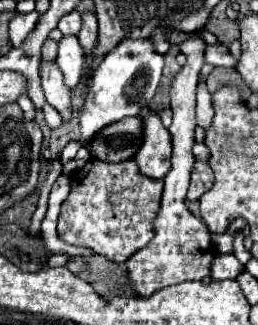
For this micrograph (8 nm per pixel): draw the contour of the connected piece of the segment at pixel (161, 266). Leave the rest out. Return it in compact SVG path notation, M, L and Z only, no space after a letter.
M191 37L183 41L181 53L187 55L187 65L177 73L173 87L171 87L171 111L173 123L169 127L173 139L173 153L171 153L171 169L165 175L165 189L161 199L161 209L155 219L155 237L143 249L129 257L127 269L131 277L131 287L139 295L151 295L155 289L163 289L167 285L177 285L183 281L201 281L209 275L211 261L215 257L215 247L209 239L207 225L193 217L185 207L185 193L189 187L189 175L195 163L191 147L195 145L195 89L197 89L197 75L203 67L203 49L205 41L199 37Z

